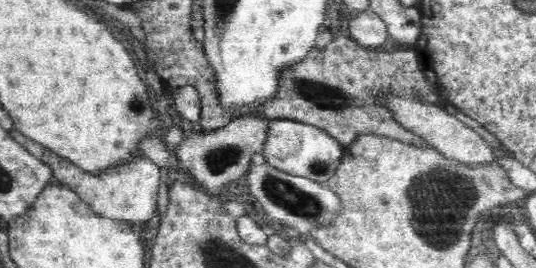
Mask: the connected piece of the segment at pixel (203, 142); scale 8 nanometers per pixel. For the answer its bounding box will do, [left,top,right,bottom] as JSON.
[174,117,268,198]

